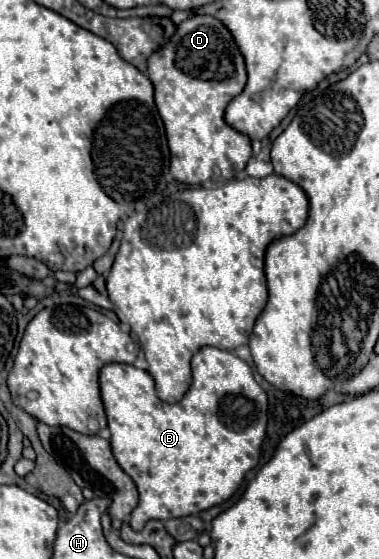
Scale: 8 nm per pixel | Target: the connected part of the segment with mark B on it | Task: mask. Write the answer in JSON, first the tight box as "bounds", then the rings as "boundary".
{"bounds":[99,347,267,531],"boundary":[[[201,347],[193,359],[193,383],[177,403],[163,403],[147,371],[125,363],[109,363],[99,371],[101,399],[111,431],[111,451],[119,467],[135,481],[139,503],[131,513],[131,529],[141,531],[149,519],[197,515],[227,501],[241,485],[245,473],[259,463],[259,451],[267,425],[267,395],[257,387],[253,369],[235,353],[217,347]]]}

